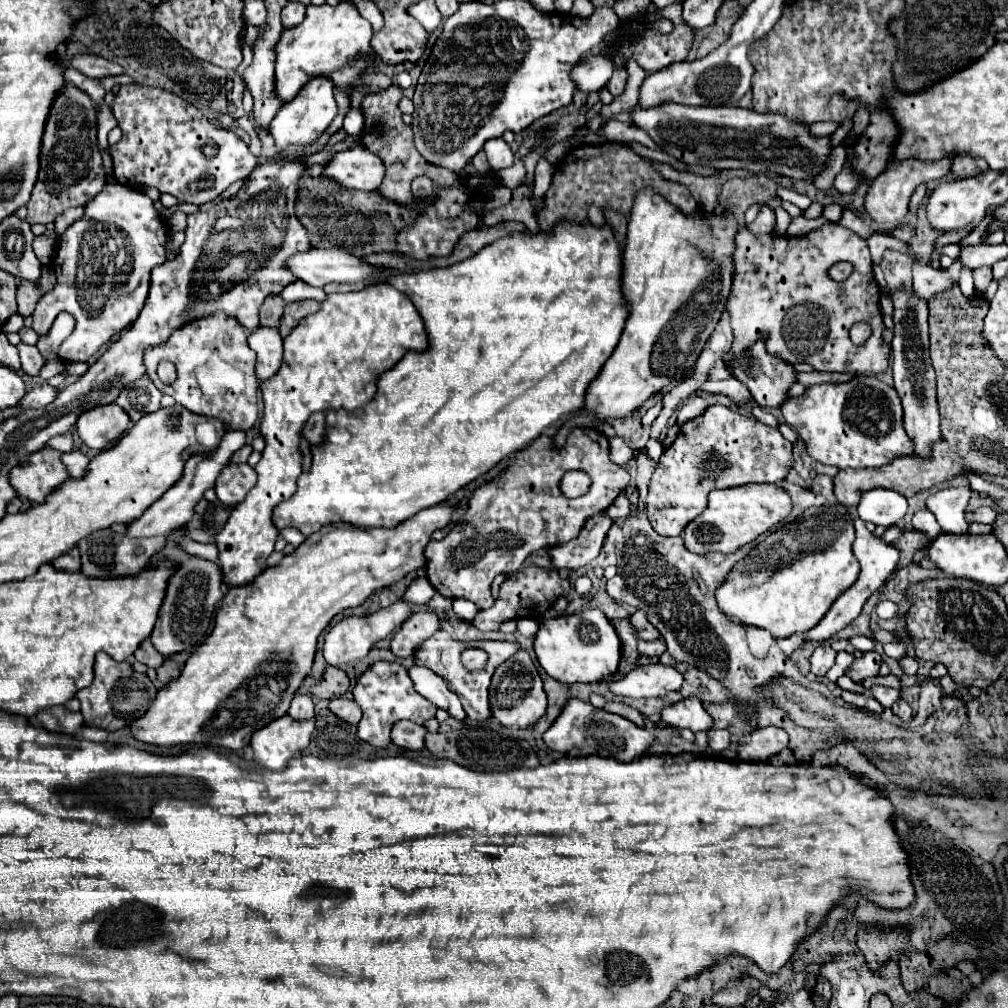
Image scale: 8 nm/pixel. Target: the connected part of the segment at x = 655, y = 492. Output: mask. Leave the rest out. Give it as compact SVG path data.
M716 404L708 406L704 414L698 418L688 420L682 428L678 438L672 446L664 450L664 454L658 460L658 466L652 474L650 486L648 486L648 498L646 498L646 510L648 520L654 526L654 530L662 536L680 536L688 522L692 522L702 510L706 508L706 496L714 488L734 488L750 482L780 482L786 478L788 470L792 468L792 444L772 426L762 424L760 420L752 416L742 416L734 412L728 406Z

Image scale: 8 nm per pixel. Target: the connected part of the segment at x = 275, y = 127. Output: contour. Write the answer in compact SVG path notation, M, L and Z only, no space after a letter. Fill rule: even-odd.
M314 78L304 86L304 90L300 90L300 94L292 102L286 102L278 110L278 114L270 122L270 134L274 136L278 154L282 154L286 146L312 146L328 130L328 126L332 124L340 110L332 90L334 86L328 78Z

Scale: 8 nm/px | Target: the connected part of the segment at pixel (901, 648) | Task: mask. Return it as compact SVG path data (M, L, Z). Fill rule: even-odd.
M898 638L896 642L884 644L884 654L890 656L890 658L896 658L896 660L900 660L902 656L906 656L906 650L908 650L908 644L902 638Z

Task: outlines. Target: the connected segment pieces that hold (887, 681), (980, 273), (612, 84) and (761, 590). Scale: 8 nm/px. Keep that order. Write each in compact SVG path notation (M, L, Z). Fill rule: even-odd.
M888 674L885 676L878 675L874 678L867 678L862 682L862 686L866 689L870 689L872 685L883 685L883 686L888 686L898 690L901 690L902 688L900 679L893 674Z
M980 268L980 270L976 270L976 272L974 272L974 288L976 288L976 292L978 292L978 294L984 294L986 288L988 288L988 284L990 284L990 280L992 280L990 268Z
M616 68L614 76L612 76L610 82L606 84L606 88L610 90L610 94L622 94L622 92L624 92L624 84L626 84L626 72Z
M846 506L806 510L794 522L774 530L732 568L726 582L716 590L720 610L732 620L770 630L774 638L808 632L860 574L860 564L852 554L854 538L854 522Z

